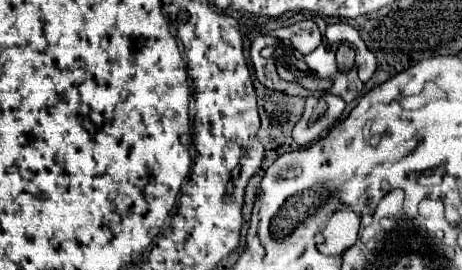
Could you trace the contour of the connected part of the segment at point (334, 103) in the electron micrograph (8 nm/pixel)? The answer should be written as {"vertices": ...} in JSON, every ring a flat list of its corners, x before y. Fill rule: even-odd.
{"vertices":[[332,93,308,97,304,115,294,127,294,135,292,135,294,143,300,147,306,147,312,141,316,141,342,115,344,107,346,107,344,99]]}

